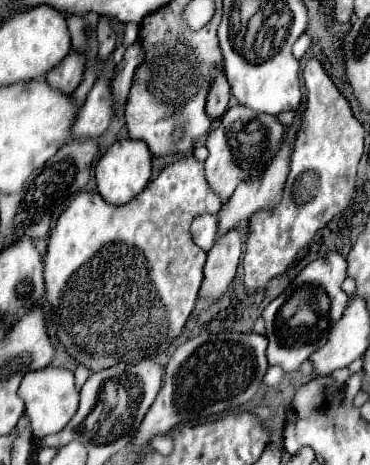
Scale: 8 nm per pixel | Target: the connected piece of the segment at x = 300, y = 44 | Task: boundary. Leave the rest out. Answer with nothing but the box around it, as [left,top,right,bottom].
[293,33,311,59]

